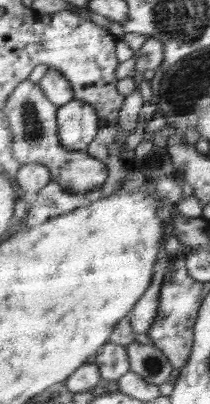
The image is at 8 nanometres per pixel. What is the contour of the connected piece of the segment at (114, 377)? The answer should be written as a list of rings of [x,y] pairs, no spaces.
[[[107,342],[105,347],[96,353],[95,363],[99,364],[102,379],[117,382],[130,371],[129,353],[126,346]]]

